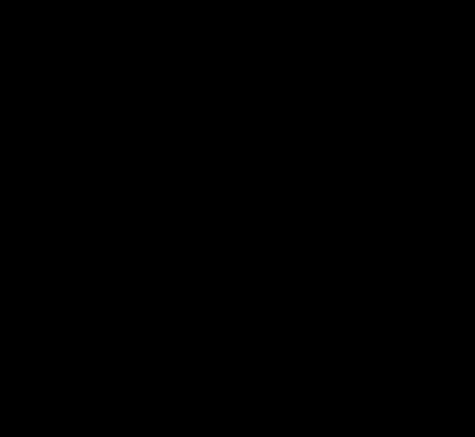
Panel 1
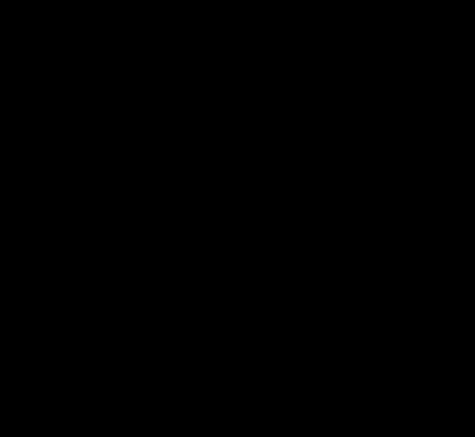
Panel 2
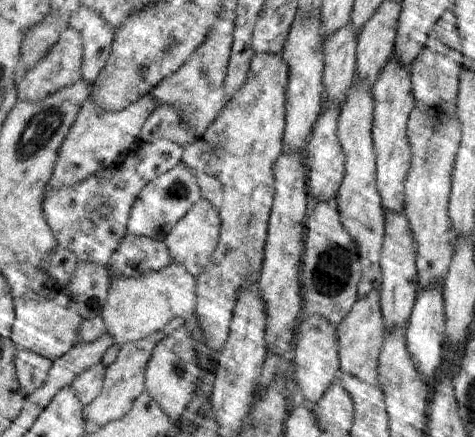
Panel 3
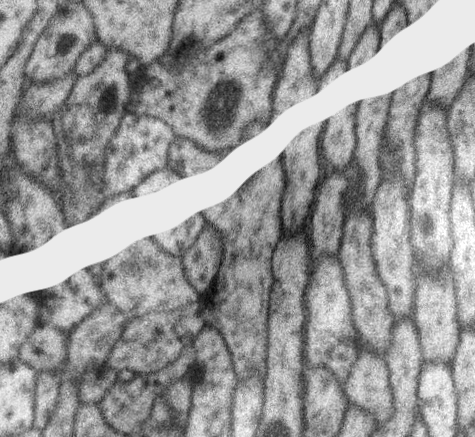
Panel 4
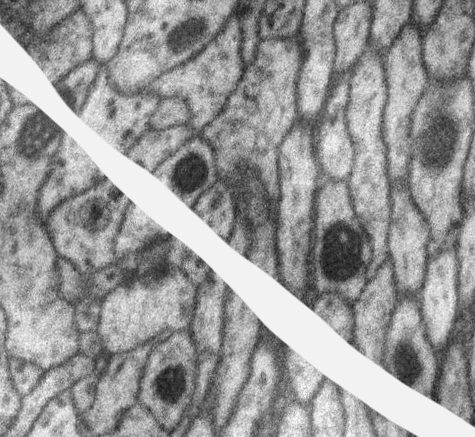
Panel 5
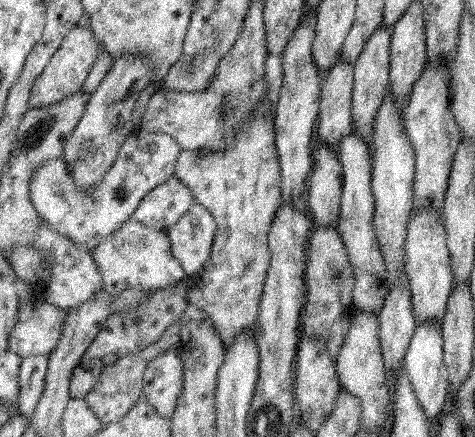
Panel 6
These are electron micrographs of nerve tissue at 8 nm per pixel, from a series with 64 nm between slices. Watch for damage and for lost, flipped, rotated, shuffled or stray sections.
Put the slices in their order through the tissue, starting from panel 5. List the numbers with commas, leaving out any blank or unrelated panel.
5, 3, 6, 4

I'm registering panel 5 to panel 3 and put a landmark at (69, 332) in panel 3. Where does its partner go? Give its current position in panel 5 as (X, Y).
(61, 342)

